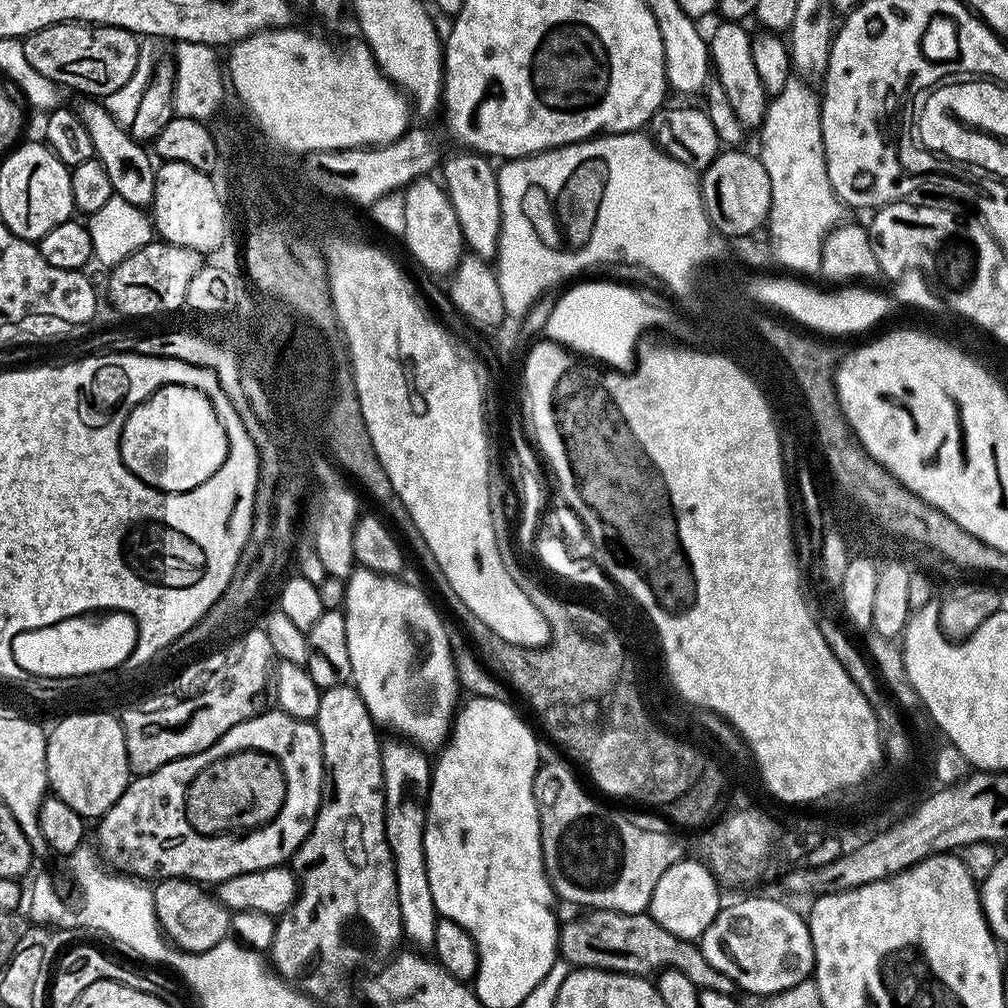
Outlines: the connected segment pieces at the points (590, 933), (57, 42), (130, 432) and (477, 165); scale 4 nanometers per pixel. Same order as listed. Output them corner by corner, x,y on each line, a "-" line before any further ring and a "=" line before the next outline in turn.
595,909
595,910
589,911
586,914
588,914
588,915
586,915
585,917
582,916
576,920
572,920
570,922
568,922
568,923
567,923
567,921
565,921
561,925
560,947
558,950
559,950
559,953
561,954
561,957
563,959
567,960
569,965
572,965
573,967
576,967
576,968
577,967
601,968
604,971
622,972
622,973
626,973
628,975
643,975
643,976
661,971
665,968
674,968
674,969
678,969
678,971
680,973
685,974
686,978
690,979
690,982
694,982
694,984
697,986
697,989
706,988
706,989
721,991
723,993
730,993
730,994
735,993
736,985
731,980
731,978
722,974
720,971
714,969
713,966
710,965
708,960
706,960
705,956
703,955
701,948
699,947
699,945
695,941
680,939
676,935
670,934
670,932
668,930
663,930
662,926
659,926
658,922
654,922
652,917
650,915
648,915
646,912
643,912
643,913
616,912
616,911
610,911
608,909
=
51,24
42,30
32,32
29,36
23,37
24,53
26,62
38,70
38,74
46,74
61,89
73,88
76,92
85,92
88,98
105,98
112,94
120,86
125,86
135,72
139,64
139,52
141,41
133,33
106,26
105,24
=
185,384
160,387
127,416
120,435
123,464
140,481
160,492
184,493
206,482
228,453
223,420
205,393
=
460,150
457,156
443,161
443,187
448,194
448,201
454,206
454,214
458,214
458,226
464,235
467,251
483,260
492,262
500,251
500,182
493,161
483,154
471,150

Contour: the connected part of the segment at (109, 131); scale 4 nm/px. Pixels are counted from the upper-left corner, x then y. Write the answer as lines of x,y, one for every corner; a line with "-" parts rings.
84,102
84,103
88,104
84,104
81,106
81,108
78,108
78,115
80,121
84,123
84,125
86,126
86,130
90,134
90,142
94,142
95,159
100,160
102,162
102,166
106,166
106,174
110,177
110,186
112,187
113,193
115,193
115,195
117,196
121,196
122,198
126,198
126,202
134,202
134,206
138,206
139,208
142,209
147,209
149,205
151,205
152,199
154,198
154,186
156,185
156,168
154,167
154,163
152,164
153,157
150,155
150,152
149,152
150,157
148,157
148,152
146,150
148,148
145,147
143,143
140,143
139,141
134,139
131,136
129,129
127,127
124,127
118,123
118,121
116,121
115,118
113,118
107,112
105,105
103,103
100,102

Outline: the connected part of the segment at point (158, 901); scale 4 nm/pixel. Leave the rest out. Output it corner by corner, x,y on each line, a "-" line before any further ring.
170,878
169,880
159,881
152,888
154,898
154,910
160,923
160,929
164,935
176,945
182,952
205,952
218,942
229,939
232,926
232,917
228,909
220,905
220,901
210,895
209,889
205,885
194,880
183,880
182,878

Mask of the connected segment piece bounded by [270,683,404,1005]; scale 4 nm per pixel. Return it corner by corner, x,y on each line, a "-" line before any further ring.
351,683
321,691
314,723
322,738
324,793
320,795
320,809
310,834
301,842
300,849
290,861
290,867
298,877
298,895
276,921
270,963
279,976
308,976
302,983
303,991
324,1005
336,1004
347,998
344,983
355,968
371,969
383,965
401,947
404,927
398,906
396,871
390,846
386,842
384,775
380,761
382,740
376,737
378,725
370,710
366,710
362,694
358,694

